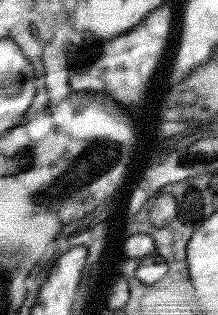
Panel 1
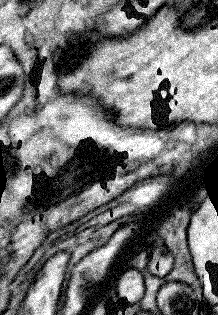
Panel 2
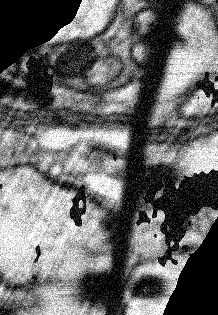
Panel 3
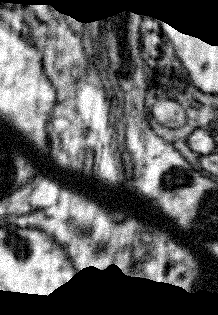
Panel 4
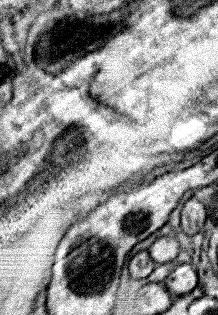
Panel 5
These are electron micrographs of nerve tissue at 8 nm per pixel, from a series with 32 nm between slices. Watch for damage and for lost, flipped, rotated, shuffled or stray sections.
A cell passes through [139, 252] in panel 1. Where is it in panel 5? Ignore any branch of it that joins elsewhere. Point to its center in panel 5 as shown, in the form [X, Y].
[165, 250]

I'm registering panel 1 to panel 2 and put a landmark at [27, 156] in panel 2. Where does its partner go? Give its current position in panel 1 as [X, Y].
[43, 152]

